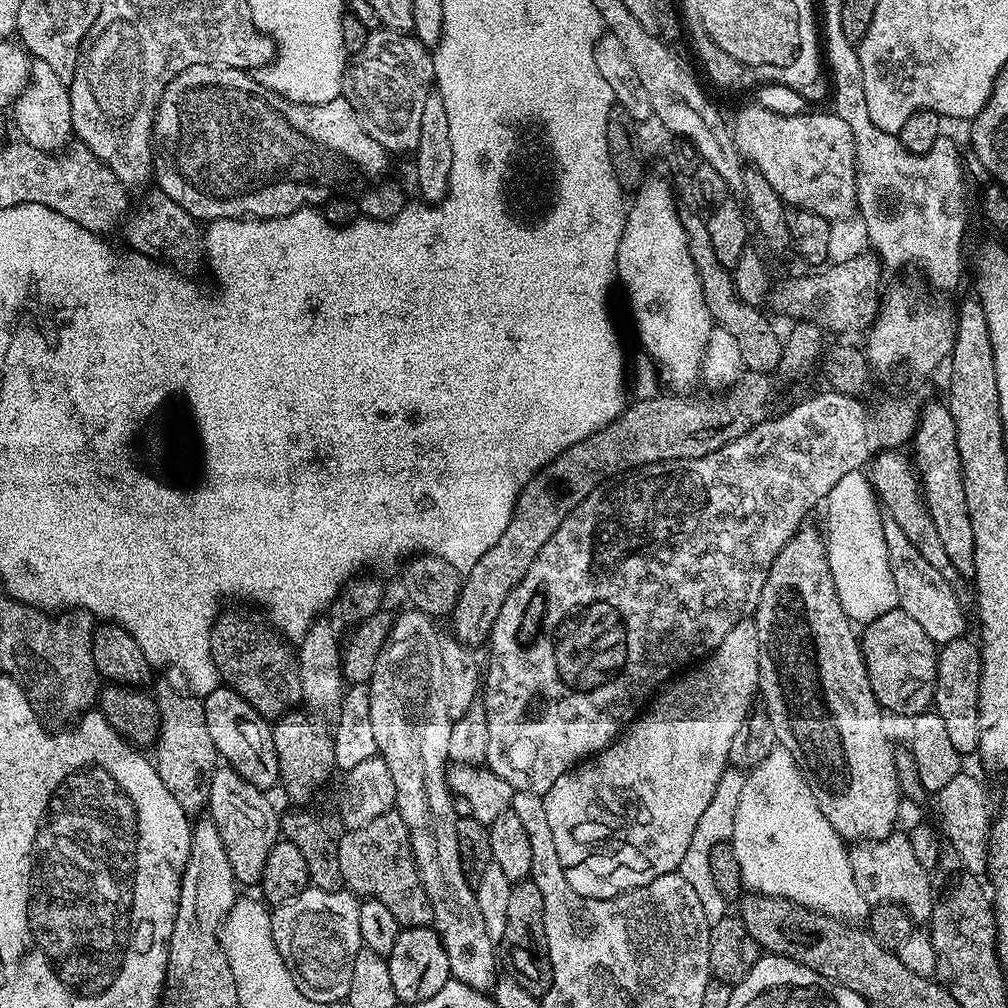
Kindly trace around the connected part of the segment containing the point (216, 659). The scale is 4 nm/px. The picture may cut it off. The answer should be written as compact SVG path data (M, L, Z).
M221 611L210 630L210 654L217 677L242 694L265 720L272 722L291 713L288 711L301 703L296 653L293 645L285 642L259 611L248 611L252 612Z

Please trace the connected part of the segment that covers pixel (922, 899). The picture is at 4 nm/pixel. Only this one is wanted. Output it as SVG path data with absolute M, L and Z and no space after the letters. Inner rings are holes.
M897 830L885 840L870 840L855 845L856 849L848 852L850 870L854 878L854 886L866 898L869 905L897 904L906 910L913 925L924 926L931 921L934 903L934 888L929 869L918 862L914 854L914 846L910 846L910 838L903 831Z

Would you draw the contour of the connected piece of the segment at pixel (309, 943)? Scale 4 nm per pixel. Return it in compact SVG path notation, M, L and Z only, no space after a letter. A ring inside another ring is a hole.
M311 886L293 900L285 900L271 909L272 937L286 970L294 978L294 986L311 998L332 1006L347 1001L350 994L350 977L354 975L354 958L358 958L360 931L358 910L360 900L347 890L331 892Z

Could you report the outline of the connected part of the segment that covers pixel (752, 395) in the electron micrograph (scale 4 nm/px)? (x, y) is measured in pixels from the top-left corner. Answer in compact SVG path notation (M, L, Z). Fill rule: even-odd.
M746 370L727 394L716 394L716 397L696 398L694 394L675 394L672 392L659 394L652 399L636 400L629 403L618 418L607 424L602 430L595 432L590 438L570 446L562 454L558 455L542 471L538 472L534 479L519 492L515 508L511 512L510 522L502 537L485 554L482 554L478 562L468 569L463 577L461 592L458 594L457 604L450 613L452 620L451 635L465 646L477 646L489 639L492 627L496 621L496 615L502 610L506 598L522 582L526 571L530 570L534 558L542 550L542 546L553 536L554 531L567 518L569 513L581 504L589 494L600 484L609 479L616 479L617 476L631 472L636 468L643 468L646 465L660 464L662 461L693 460L694 458L705 457L720 449L728 441L736 440L744 433L748 433L754 425L771 419L774 409L774 384L775 379L765 372Z

